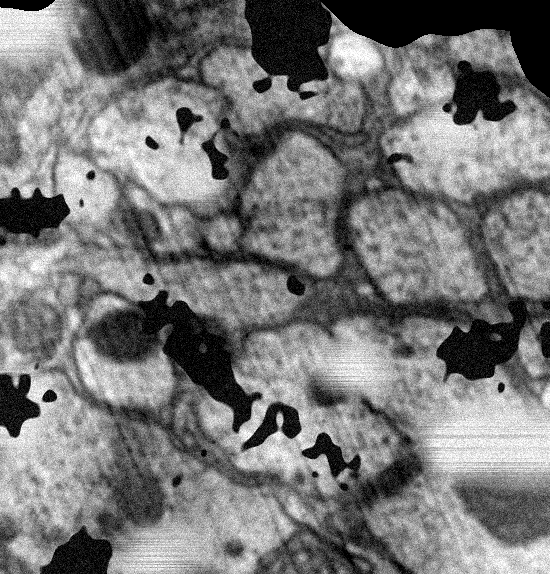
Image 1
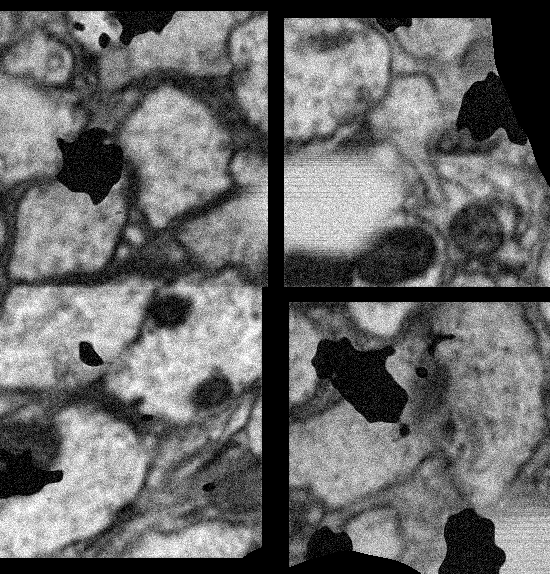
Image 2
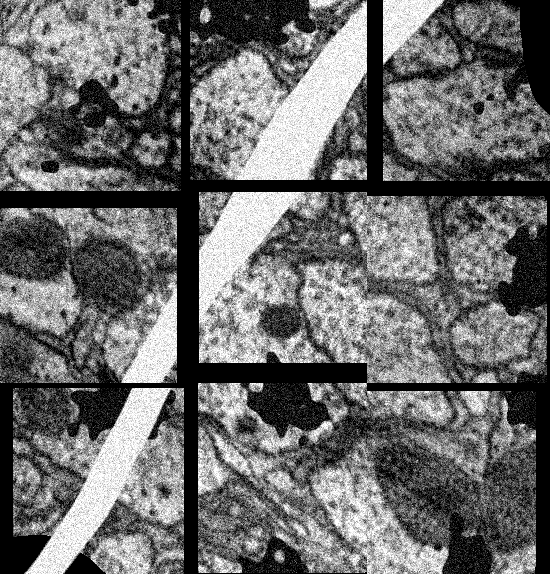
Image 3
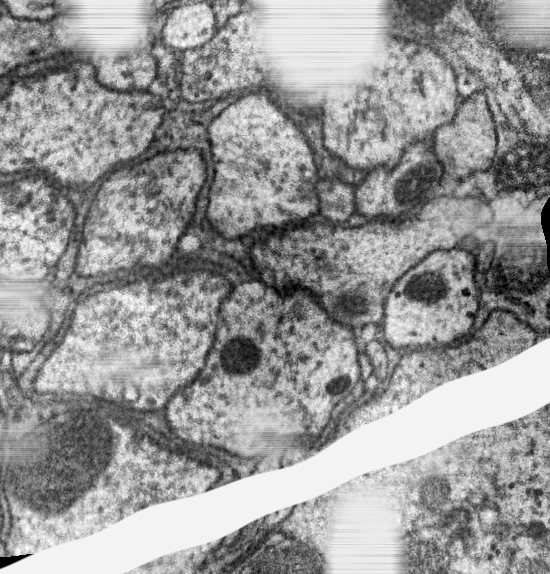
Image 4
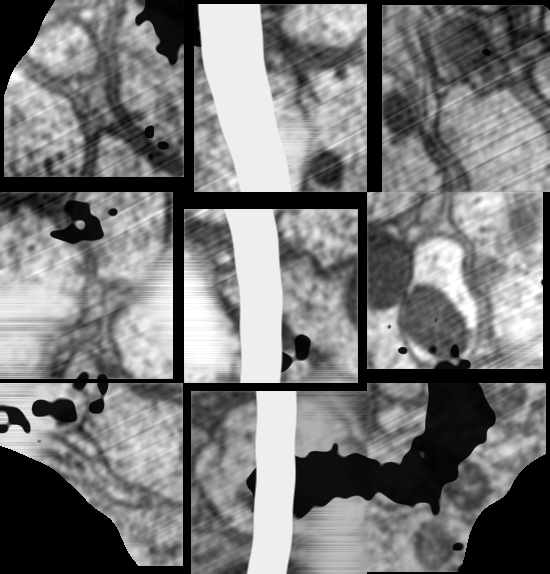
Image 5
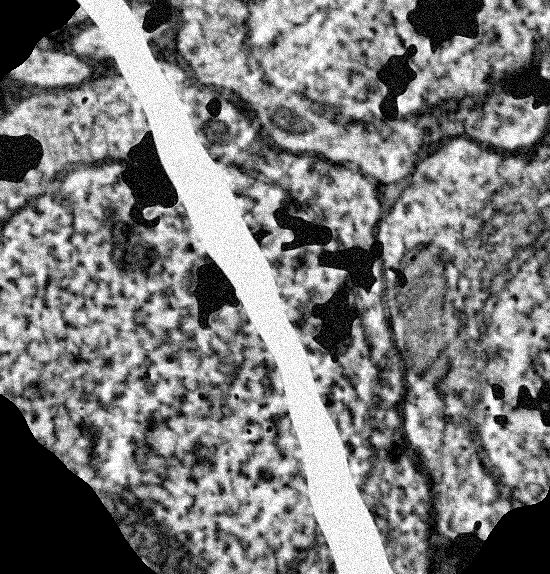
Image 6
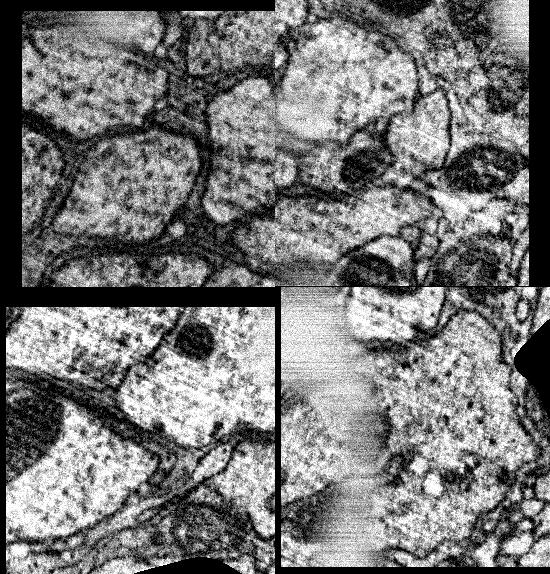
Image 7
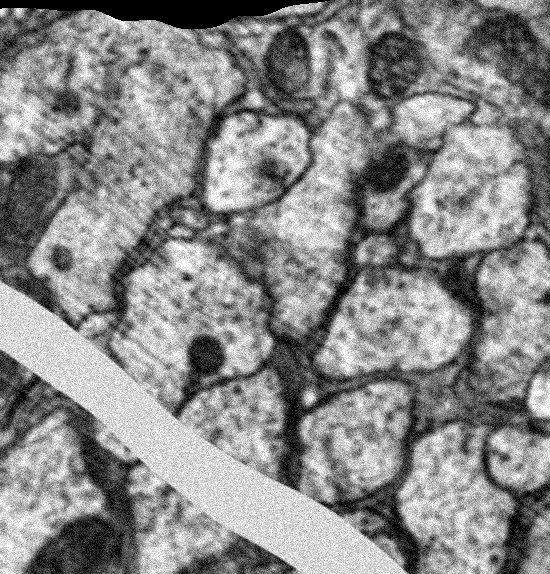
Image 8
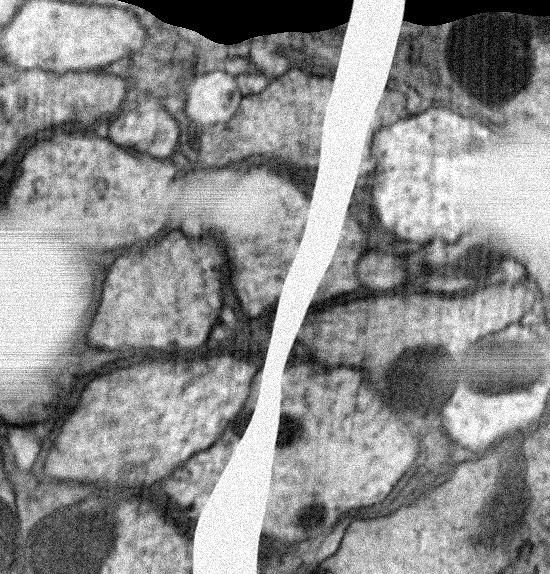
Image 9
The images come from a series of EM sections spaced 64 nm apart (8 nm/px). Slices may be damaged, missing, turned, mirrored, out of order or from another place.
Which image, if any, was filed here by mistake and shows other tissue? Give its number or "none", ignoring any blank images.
6

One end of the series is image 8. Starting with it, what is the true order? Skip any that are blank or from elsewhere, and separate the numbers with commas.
8, 4, 7, 1, 3, 9, 2, 5

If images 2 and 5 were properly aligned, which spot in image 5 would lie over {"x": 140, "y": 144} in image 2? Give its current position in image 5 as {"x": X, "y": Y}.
{"x": 142, "y": 320}

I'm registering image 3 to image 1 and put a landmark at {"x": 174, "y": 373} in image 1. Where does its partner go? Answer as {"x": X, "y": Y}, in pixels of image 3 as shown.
{"x": 76, "y": 296}

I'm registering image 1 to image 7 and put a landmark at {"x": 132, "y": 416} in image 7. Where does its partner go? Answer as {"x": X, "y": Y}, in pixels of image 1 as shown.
{"x": 381, "y": 465}

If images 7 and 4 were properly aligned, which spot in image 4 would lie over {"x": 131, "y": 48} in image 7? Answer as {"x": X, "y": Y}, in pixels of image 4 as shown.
{"x": 125, "y": 89}

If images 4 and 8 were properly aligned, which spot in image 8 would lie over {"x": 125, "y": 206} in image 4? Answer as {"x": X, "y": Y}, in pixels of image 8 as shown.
{"x": 362, "y": 460}

